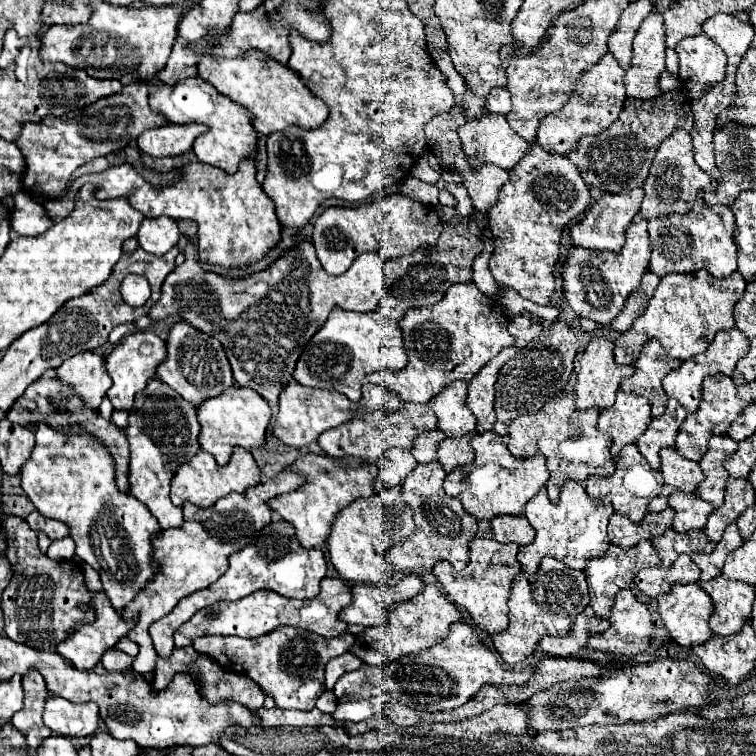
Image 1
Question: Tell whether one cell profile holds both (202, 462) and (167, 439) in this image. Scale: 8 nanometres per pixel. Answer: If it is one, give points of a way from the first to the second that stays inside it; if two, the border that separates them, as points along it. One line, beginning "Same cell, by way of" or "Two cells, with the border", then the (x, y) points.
Two cells, with the border (182, 507), (173, 505), (171, 501), (170, 488), (172, 478), (178, 466), (190, 461), (201, 450)

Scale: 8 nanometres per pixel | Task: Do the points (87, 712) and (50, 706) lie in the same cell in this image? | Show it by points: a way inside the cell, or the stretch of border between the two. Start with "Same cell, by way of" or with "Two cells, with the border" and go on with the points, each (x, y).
Same cell, by way of (79, 707)

